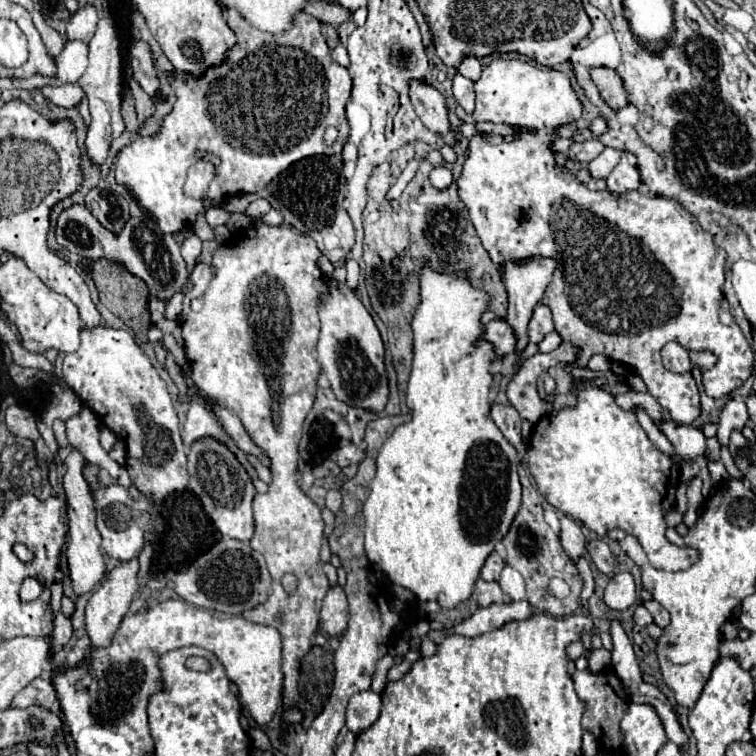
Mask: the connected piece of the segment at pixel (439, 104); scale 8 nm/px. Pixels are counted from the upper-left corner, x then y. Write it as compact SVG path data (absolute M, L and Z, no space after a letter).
M419 79L409 81L409 97L423 125L433 133L439 133L443 143L453 145L455 133L451 131L451 125L447 119L449 111L445 107L445 97L433 85L423 83Z

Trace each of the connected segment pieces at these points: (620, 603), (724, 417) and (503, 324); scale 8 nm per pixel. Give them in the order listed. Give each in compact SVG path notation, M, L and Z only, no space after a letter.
M627 571L613 575L609 585L605 587L603 599L611 609L617 609L617 611L631 607L637 599L637 587L635 587L633 575Z
M733 397L725 403L723 411L721 411L721 419L719 419L719 429L717 429L717 439L721 445L729 443L729 435L731 431L741 431L747 423L749 415L747 415L747 407L745 401L741 397Z
M493 319L485 325L485 339L497 347L497 355L507 355L517 347L517 335L505 319Z

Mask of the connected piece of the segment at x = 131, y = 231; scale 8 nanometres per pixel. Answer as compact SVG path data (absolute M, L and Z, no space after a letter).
M73 205L59 215L57 221L57 243L67 247L69 251L87 257L87 259L107 259L115 265L121 265L127 273L143 279L149 285L153 295L161 295L171 299L173 293L183 289L189 273L185 269L185 261L181 257L179 245L173 241L169 233L163 233L157 221L151 215L131 217L121 233L113 233L105 229L83 205Z

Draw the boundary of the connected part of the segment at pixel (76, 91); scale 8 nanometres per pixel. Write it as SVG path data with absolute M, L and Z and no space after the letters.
M67 83L67 85L57 85L57 87L43 87L41 91L43 91L43 95L51 103L55 103L59 107L75 107L85 97L85 91L81 89L79 83Z

